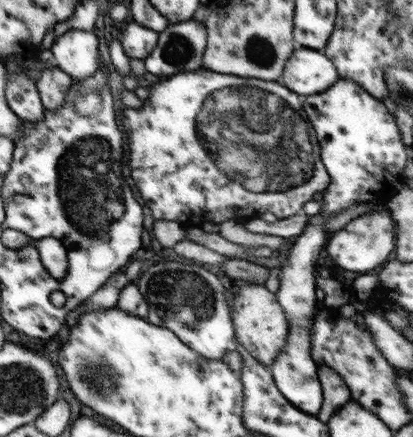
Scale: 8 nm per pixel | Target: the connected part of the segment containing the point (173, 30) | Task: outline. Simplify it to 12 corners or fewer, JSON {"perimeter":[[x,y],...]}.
{"perimeter":[[194,19],[170,24],[145,59],[149,75],[204,65],[207,31]]}

